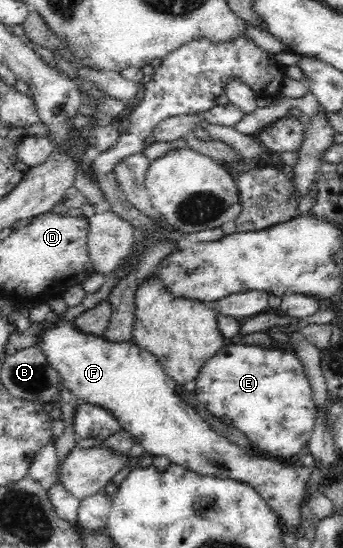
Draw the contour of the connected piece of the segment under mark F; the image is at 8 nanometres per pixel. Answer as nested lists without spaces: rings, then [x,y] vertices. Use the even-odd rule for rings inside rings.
[[[53,311],[48,314],[47,326],[39,338],[39,349],[43,349],[47,361],[56,369],[61,377],[62,388],[66,393],[70,392],[72,396],[81,401],[91,404],[98,404],[101,407],[109,409],[117,417],[120,429],[129,433],[154,456],[167,456],[172,463],[183,466],[200,475],[215,476],[217,478],[233,479],[239,483],[247,483],[253,487],[263,500],[274,510],[281,522],[289,528],[299,526],[302,522],[301,504],[307,502],[307,482],[311,476],[312,467],[302,466],[300,464],[285,466],[285,463],[279,464],[271,458],[261,458],[261,453],[255,453],[253,456],[247,454],[247,450],[227,439],[227,437],[215,432],[205,419],[197,412],[195,407],[187,404],[176,391],[179,385],[176,380],[169,377],[158,358],[144,348],[133,344],[131,340],[127,342],[109,342],[101,336],[85,335],[74,326],[74,322],[62,318],[62,314],[56,314]]]

